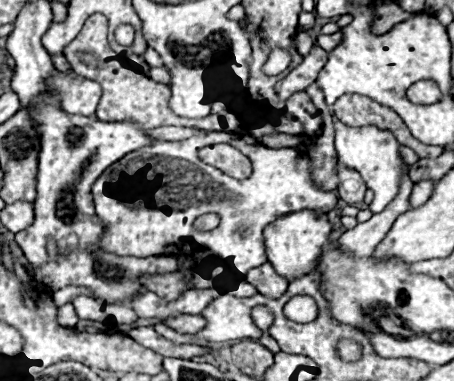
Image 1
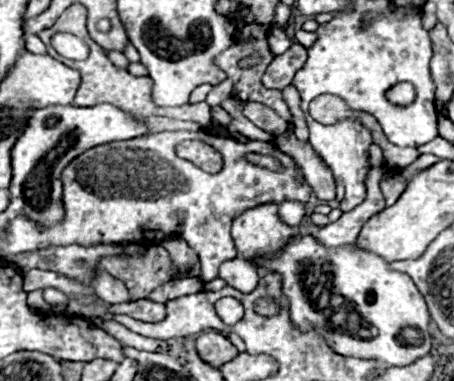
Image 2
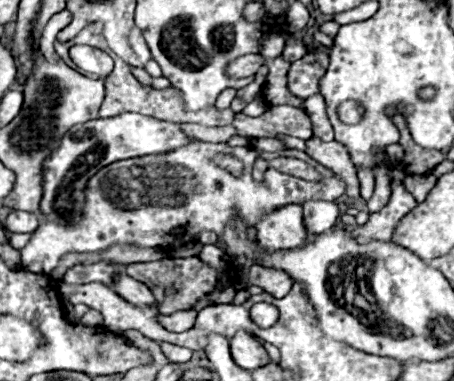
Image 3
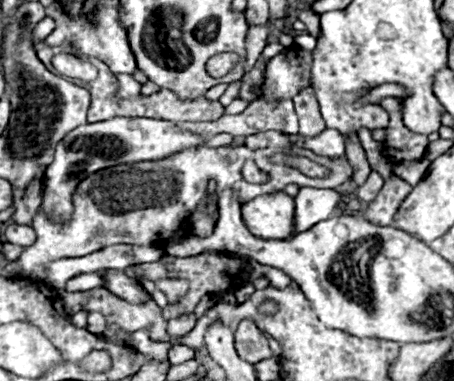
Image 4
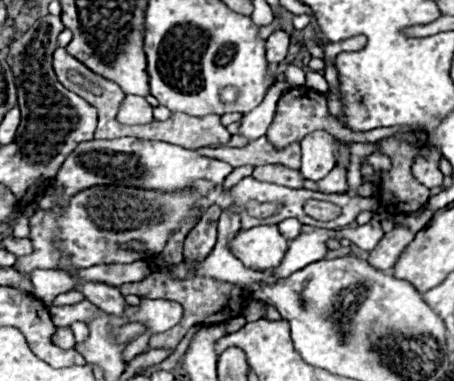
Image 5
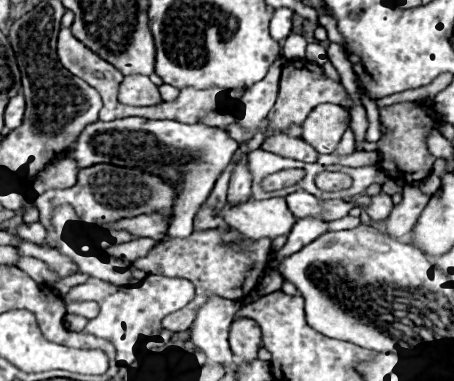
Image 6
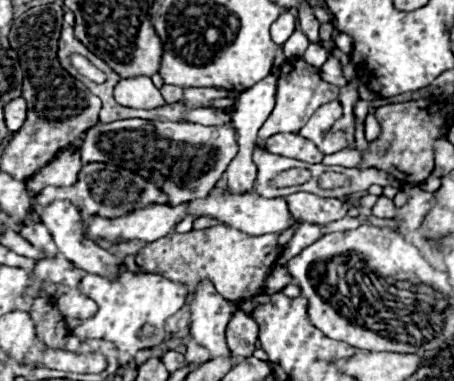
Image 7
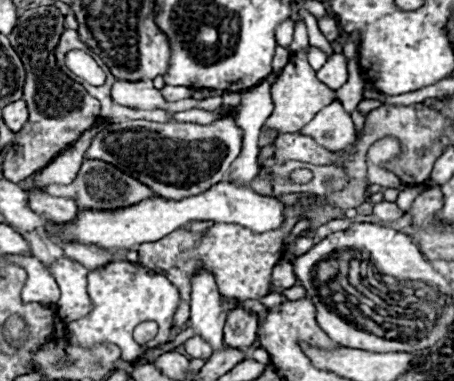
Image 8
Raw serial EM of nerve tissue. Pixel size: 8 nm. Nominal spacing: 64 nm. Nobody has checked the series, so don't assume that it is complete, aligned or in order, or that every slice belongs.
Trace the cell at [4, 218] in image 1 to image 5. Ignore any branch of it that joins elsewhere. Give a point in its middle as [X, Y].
[21, 247]

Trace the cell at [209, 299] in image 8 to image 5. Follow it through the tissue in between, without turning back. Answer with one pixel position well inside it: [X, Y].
[200, 361]

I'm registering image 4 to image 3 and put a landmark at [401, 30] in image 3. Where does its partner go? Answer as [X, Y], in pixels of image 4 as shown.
[383, 15]

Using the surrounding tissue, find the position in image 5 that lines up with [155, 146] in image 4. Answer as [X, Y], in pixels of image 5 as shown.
[159, 168]

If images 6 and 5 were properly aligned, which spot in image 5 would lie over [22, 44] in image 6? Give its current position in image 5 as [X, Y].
[20, 62]

